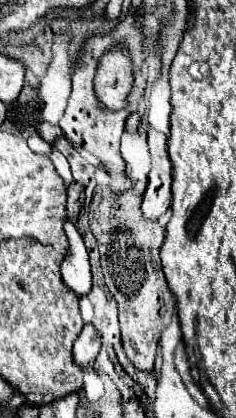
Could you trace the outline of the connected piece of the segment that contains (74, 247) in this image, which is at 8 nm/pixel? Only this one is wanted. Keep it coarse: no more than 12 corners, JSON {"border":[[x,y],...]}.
{"border":[[65,221],[69,253],[61,261],[67,287],[83,297],[91,265],[83,237]]}

